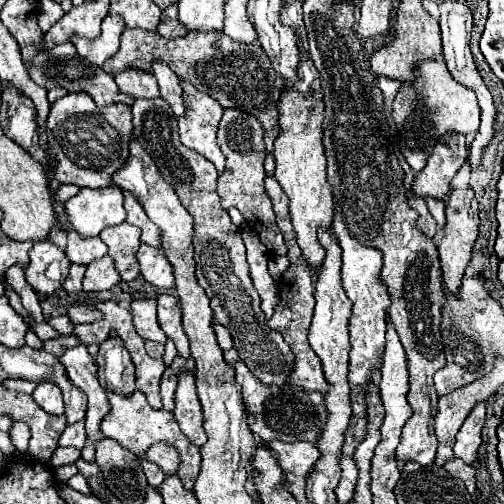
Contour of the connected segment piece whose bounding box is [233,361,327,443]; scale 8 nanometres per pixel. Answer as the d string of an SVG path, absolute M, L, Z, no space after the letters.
M237 361L235 365L235 379L241 385L243 403L249 415L255 415L255 419L249 423L249 429L261 437L261 441L315 441L319 437L319 427L327 421L327 409L323 407L323 393L317 391L295 391L293 387L275 387L275 385L263 385L251 371L245 367L243 361Z

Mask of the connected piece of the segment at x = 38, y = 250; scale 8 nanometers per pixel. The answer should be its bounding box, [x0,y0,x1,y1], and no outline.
[25,239,71,295]

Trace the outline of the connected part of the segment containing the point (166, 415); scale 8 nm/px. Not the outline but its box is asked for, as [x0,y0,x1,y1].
[101,391,201,491]

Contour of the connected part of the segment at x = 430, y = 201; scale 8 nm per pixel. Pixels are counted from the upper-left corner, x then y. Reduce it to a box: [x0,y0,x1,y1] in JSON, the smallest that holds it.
[427,197,445,229]

